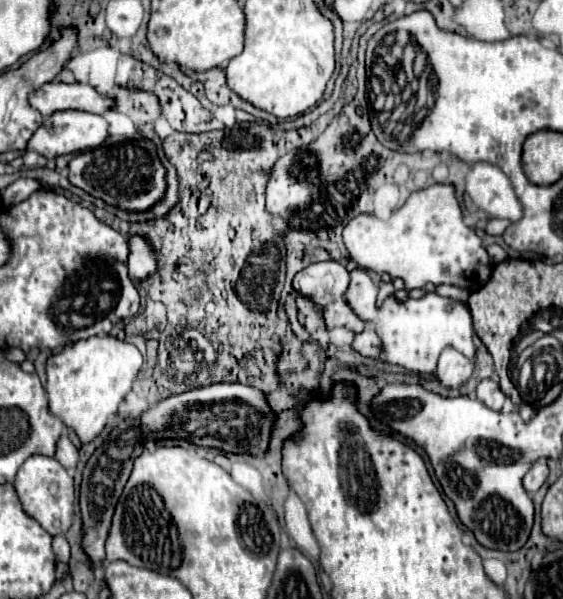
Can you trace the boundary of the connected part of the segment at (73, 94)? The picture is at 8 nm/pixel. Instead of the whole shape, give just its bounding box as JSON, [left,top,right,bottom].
[29,83,111,117]

